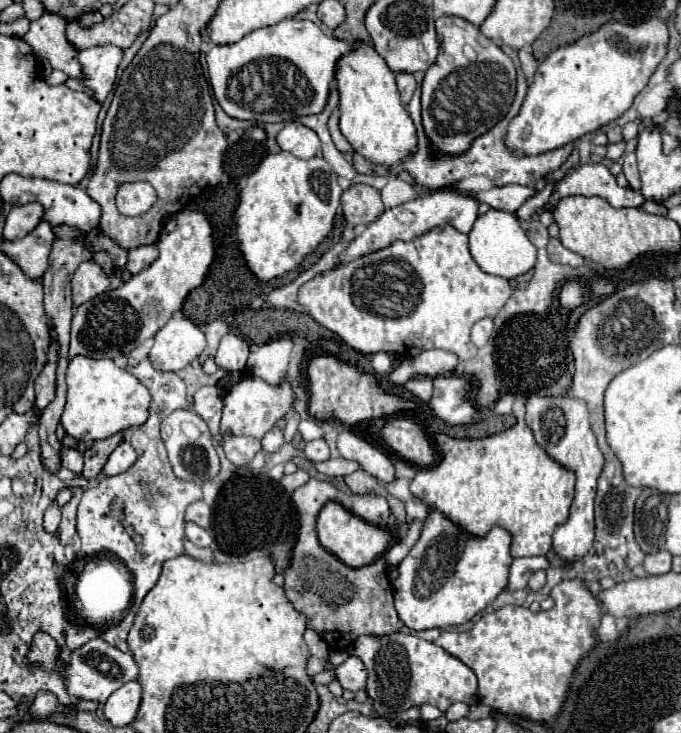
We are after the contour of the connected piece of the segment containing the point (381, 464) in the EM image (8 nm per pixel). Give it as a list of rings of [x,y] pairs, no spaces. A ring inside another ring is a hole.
[[[350,428],[339,433],[337,449],[345,459],[357,461],[361,465],[361,469],[365,469],[375,479],[385,481],[385,483],[395,479],[391,459],[387,455],[383,455],[379,449],[375,449],[373,445],[369,445],[365,439],[357,437]]]

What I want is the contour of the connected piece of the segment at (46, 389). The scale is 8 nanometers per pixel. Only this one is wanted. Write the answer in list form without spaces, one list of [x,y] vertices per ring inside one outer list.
[[[51,343],[49,349],[49,361],[45,365],[45,369],[39,373],[39,377],[35,379],[35,409],[43,411],[43,407],[55,397],[55,343]]]

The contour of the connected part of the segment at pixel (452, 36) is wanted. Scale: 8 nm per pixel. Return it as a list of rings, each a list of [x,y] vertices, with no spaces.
[[[453,15],[439,17],[435,21],[435,29],[437,29],[437,39],[441,45],[439,45],[439,55],[435,63],[425,71],[425,79],[421,83],[423,127],[433,147],[439,147],[439,151],[455,151],[455,155],[459,155],[459,151],[467,151],[475,135],[483,135],[483,131],[487,131],[491,125],[503,119],[505,113],[509,111],[513,97],[515,97],[515,65],[473,23],[461,17],[453,17]]]

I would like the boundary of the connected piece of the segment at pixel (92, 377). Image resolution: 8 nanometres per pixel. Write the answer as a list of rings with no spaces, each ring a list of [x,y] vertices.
[[[77,355],[69,361],[67,369],[67,403],[61,415],[61,425],[67,435],[77,441],[93,443],[145,423],[149,403],[151,395],[147,387],[143,387],[129,371],[117,367],[111,359],[89,359]]]

